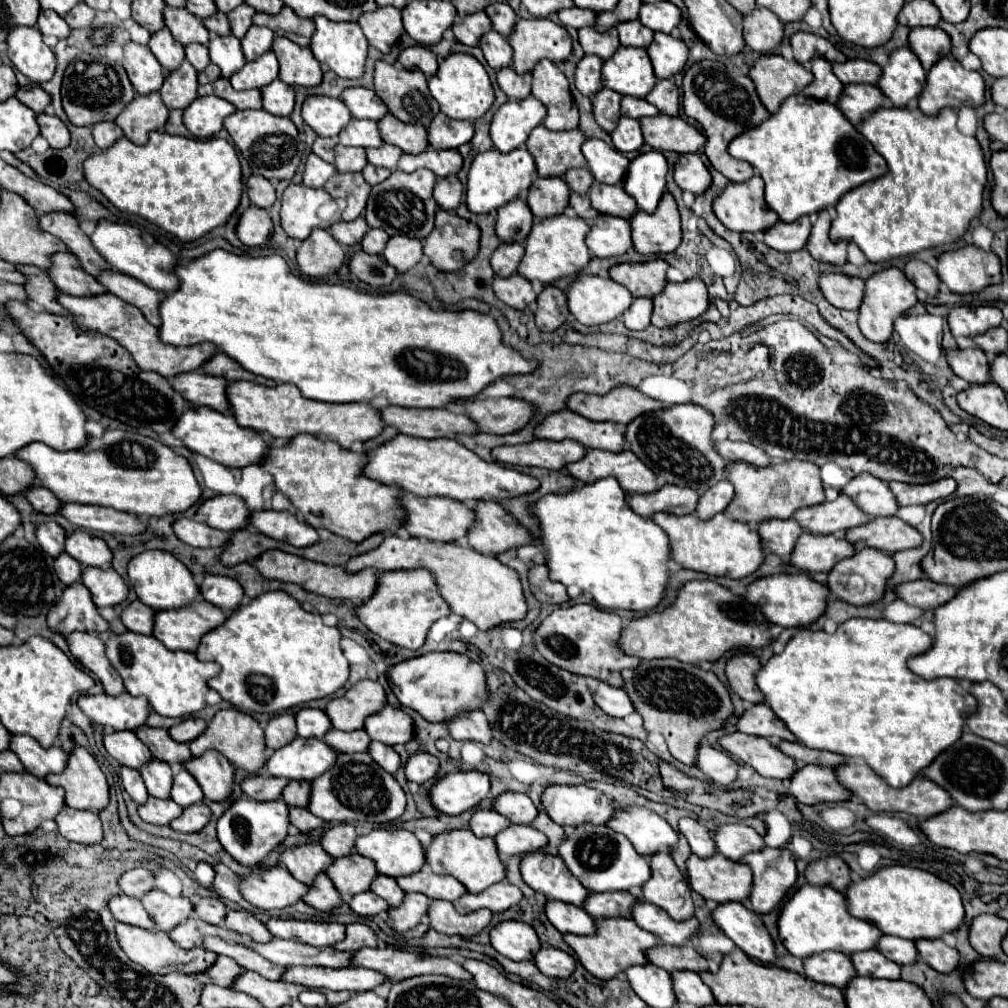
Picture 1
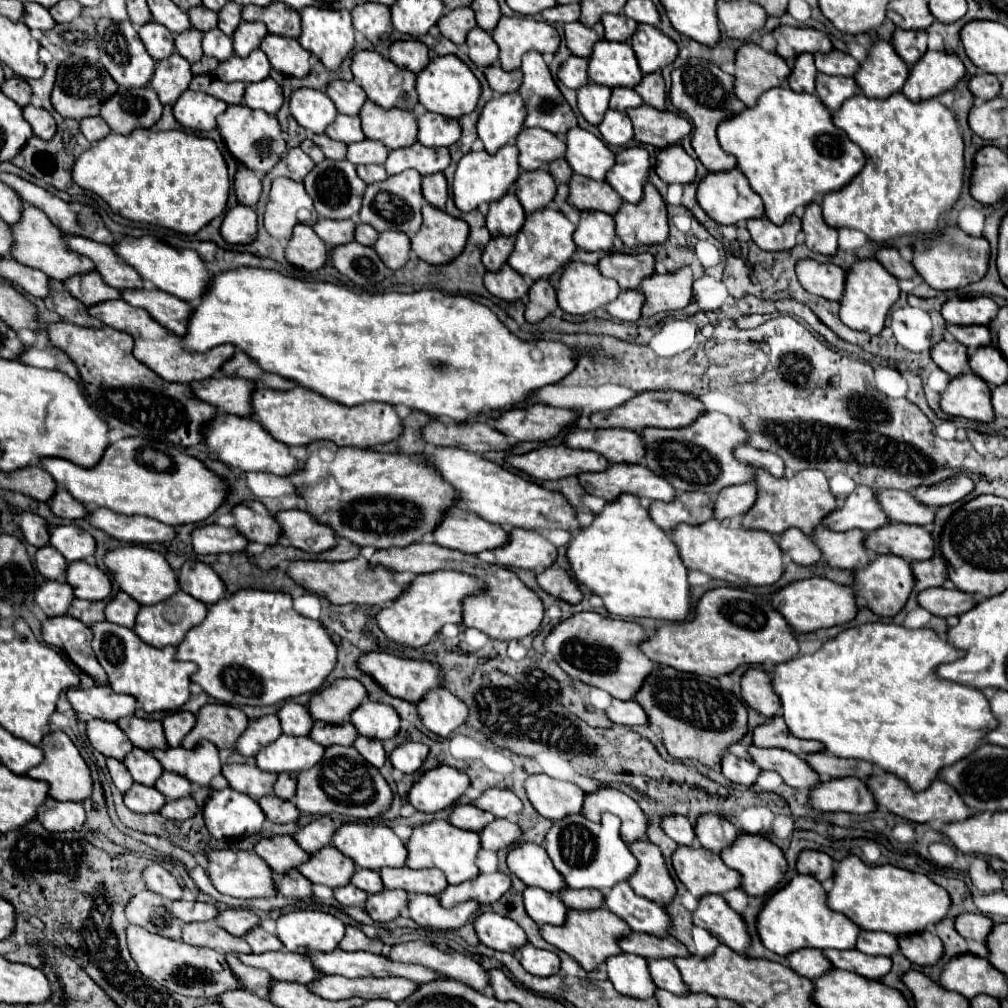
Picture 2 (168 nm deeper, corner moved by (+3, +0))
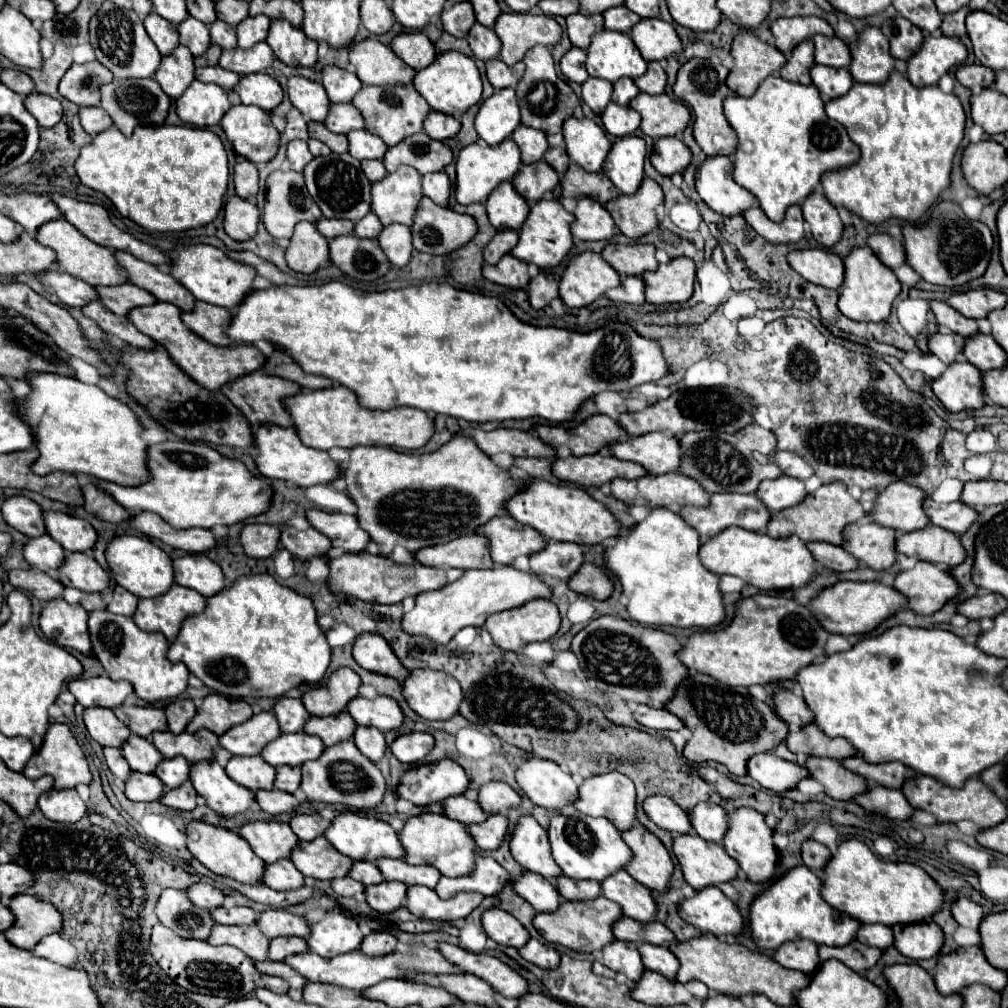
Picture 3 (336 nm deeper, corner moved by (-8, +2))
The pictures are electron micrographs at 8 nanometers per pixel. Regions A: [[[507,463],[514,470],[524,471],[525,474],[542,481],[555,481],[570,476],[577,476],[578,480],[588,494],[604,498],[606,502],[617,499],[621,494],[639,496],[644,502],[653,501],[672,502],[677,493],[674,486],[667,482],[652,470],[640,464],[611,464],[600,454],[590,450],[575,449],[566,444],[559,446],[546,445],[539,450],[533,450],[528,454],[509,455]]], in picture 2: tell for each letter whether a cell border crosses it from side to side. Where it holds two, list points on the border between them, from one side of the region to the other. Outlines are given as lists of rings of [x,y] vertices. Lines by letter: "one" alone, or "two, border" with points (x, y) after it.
A: two, border (610, 462), (607, 468), (602, 471), (583, 471), (577, 476)

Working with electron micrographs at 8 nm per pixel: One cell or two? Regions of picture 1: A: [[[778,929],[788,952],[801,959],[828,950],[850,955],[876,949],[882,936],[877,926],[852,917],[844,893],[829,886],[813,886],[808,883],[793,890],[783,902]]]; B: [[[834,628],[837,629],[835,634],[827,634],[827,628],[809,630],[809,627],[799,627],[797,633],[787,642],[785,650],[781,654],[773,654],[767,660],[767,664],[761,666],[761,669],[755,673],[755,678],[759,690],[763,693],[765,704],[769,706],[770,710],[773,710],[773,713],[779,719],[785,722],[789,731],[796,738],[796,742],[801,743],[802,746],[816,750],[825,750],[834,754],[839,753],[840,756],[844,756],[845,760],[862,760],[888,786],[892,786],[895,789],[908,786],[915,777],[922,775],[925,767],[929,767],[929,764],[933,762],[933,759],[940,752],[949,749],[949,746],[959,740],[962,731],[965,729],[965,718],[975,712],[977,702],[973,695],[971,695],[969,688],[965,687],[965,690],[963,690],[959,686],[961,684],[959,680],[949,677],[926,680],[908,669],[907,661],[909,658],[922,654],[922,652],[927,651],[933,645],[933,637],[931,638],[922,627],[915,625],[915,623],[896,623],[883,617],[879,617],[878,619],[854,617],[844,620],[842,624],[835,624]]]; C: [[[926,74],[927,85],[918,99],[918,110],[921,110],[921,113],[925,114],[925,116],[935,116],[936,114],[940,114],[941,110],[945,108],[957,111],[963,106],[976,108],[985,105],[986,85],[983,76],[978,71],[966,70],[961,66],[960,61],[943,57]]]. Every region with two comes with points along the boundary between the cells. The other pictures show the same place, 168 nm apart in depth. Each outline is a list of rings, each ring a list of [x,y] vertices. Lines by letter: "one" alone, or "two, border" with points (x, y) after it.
A: one
B: one
C: one

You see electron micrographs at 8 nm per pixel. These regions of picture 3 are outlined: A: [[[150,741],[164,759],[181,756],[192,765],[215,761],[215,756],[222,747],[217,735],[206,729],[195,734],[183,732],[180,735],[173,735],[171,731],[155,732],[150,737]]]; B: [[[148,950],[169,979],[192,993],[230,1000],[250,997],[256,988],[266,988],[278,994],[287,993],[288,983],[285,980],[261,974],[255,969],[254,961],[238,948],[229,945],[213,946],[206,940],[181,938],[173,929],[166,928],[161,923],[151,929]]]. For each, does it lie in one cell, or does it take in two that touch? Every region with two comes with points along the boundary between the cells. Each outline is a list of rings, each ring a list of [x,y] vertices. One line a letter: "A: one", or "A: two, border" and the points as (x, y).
A: one
B: one

